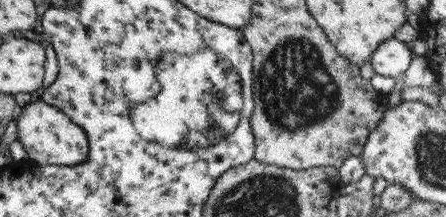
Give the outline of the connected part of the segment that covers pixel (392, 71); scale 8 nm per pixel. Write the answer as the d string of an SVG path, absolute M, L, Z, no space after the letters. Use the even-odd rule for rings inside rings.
M391 38L377 45L369 63L374 73L379 75L381 80L395 79L407 71L412 57L411 49L407 47L406 43L400 43L400 41Z

